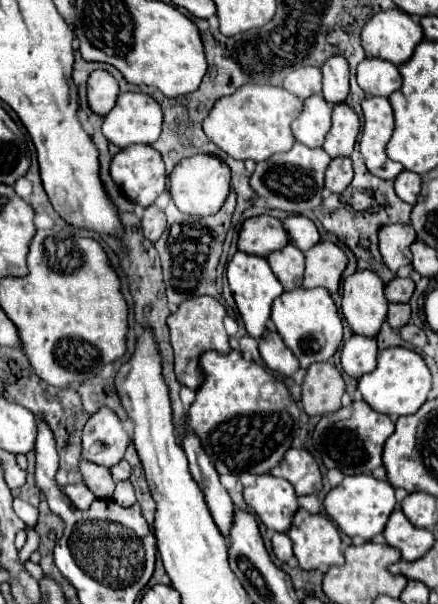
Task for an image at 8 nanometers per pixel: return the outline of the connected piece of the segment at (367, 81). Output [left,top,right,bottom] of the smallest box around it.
[356,58,402,96]

